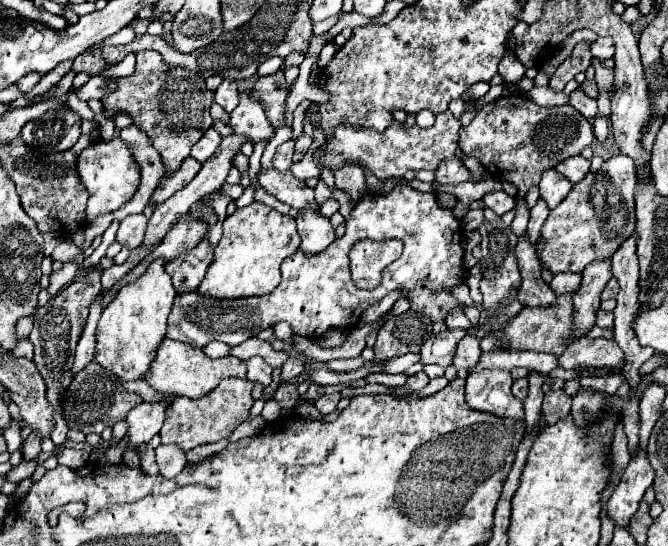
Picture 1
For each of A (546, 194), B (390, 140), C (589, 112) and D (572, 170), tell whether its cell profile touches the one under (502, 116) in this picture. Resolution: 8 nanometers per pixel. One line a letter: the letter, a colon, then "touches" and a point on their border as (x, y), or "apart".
A: touches (544, 171)
B: touches (458, 135)
C: touches (579, 112)
D: touches (566, 159)

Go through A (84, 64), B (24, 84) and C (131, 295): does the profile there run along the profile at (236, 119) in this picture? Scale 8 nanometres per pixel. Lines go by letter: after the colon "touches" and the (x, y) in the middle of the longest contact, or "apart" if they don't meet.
A: apart
B: apart
C: apart

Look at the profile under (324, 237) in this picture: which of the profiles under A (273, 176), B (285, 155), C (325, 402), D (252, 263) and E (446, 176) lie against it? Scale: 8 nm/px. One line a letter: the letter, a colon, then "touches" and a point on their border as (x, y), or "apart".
A: touches (309, 207)
B: apart
C: apart
D: touches (298, 234)
E: apart

